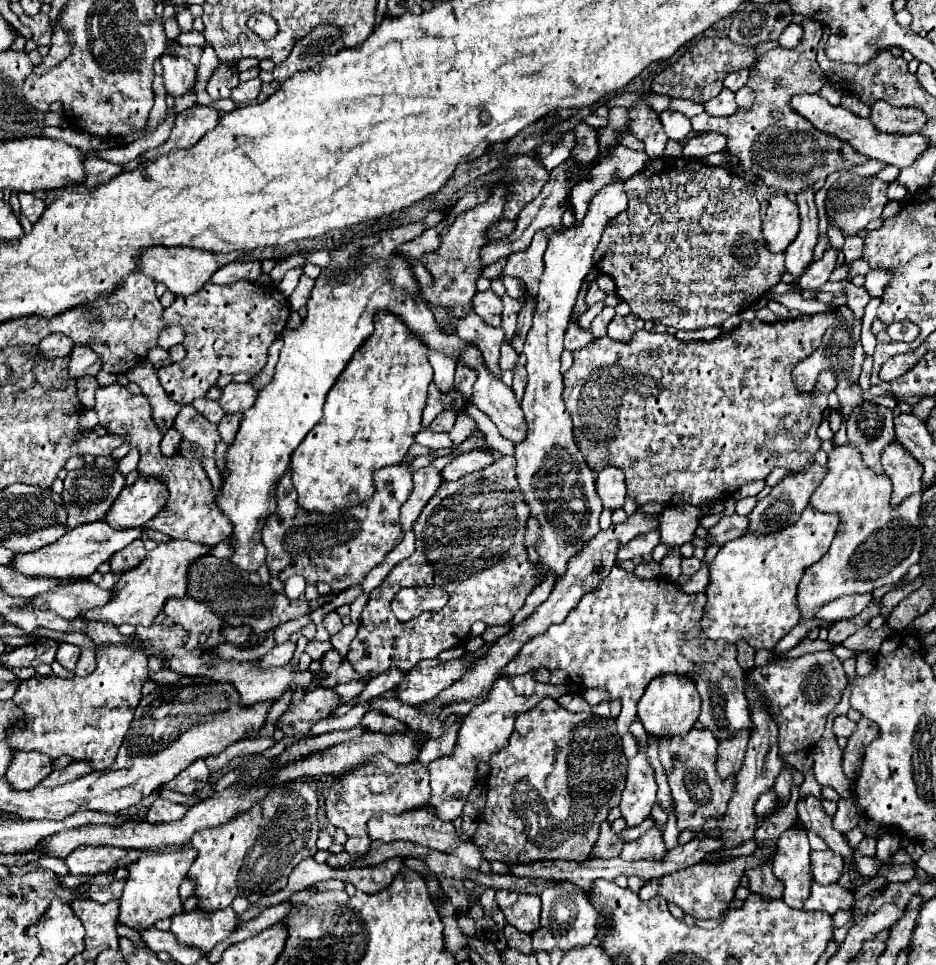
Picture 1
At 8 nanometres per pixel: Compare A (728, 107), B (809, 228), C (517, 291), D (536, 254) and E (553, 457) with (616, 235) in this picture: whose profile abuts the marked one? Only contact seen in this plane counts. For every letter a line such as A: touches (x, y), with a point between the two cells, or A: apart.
A: apart
B: touches (784, 262)
C: apart
D: apart
E: touches (617, 213)

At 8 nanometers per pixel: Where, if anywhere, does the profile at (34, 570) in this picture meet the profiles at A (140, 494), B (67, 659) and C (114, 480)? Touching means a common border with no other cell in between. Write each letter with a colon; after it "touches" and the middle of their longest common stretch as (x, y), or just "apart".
A: touches (121, 529)
B: apart
C: touches (84, 523)

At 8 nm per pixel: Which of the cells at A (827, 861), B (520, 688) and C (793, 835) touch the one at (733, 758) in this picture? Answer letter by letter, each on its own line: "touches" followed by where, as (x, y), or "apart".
A: apart
B: apart
C: apart

